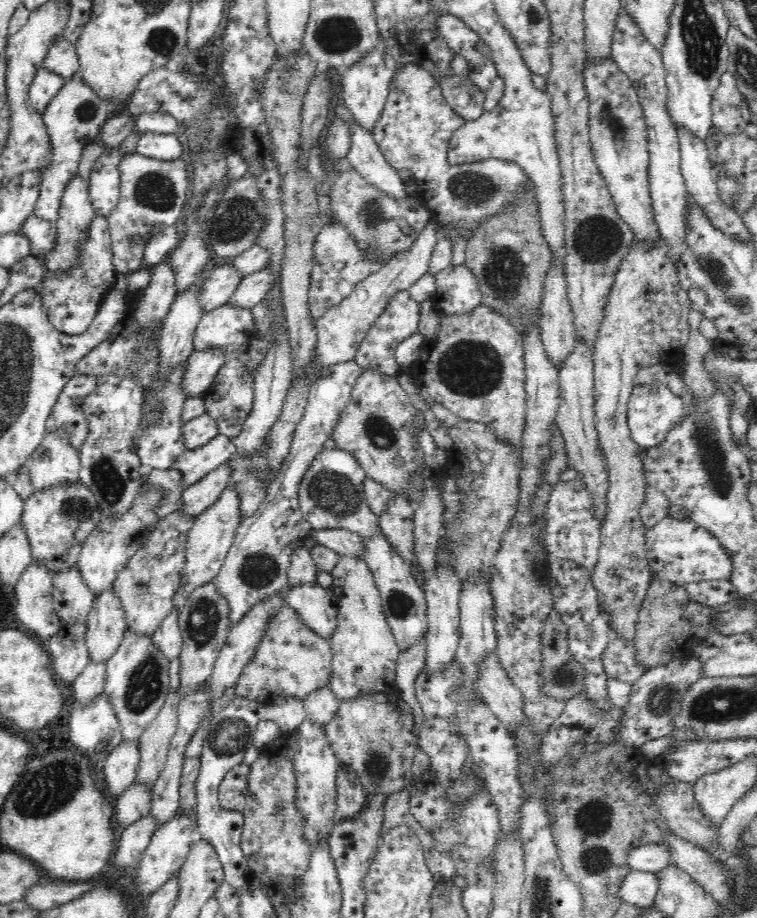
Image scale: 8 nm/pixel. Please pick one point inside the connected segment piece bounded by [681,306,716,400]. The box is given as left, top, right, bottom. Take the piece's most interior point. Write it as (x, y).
(694, 375)

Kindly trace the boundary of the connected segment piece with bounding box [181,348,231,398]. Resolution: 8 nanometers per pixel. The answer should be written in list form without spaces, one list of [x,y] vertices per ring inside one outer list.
[[[225,348],[192,351],[187,360],[181,389],[185,395],[199,396],[210,388],[220,367],[231,355]]]

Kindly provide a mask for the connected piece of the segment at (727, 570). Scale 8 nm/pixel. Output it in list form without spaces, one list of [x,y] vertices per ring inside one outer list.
[[[667,516],[645,532],[645,549],[653,578],[676,584],[700,583],[706,580],[729,580],[732,576],[732,559],[719,540],[692,520],[676,520]]]

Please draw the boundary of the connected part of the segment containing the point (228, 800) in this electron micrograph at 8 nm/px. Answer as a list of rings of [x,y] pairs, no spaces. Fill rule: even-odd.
[[[240,764],[231,769],[219,786],[219,801],[222,808],[242,812],[248,797],[248,774],[250,766]]]

